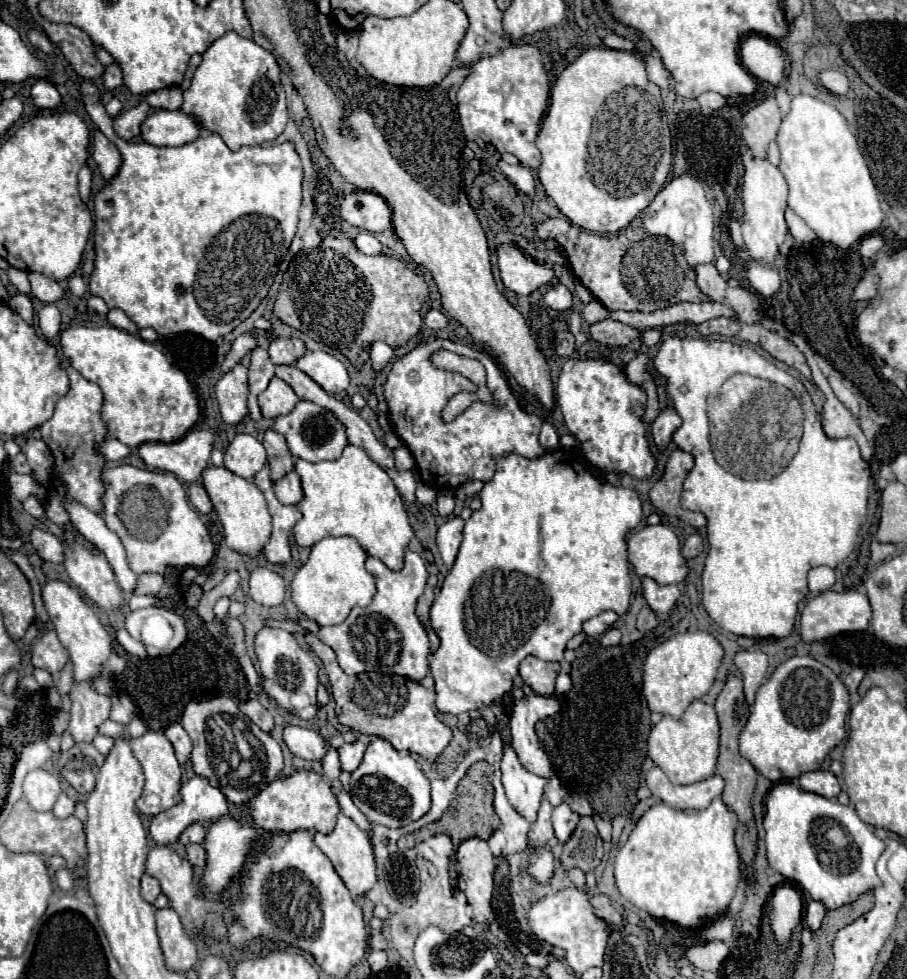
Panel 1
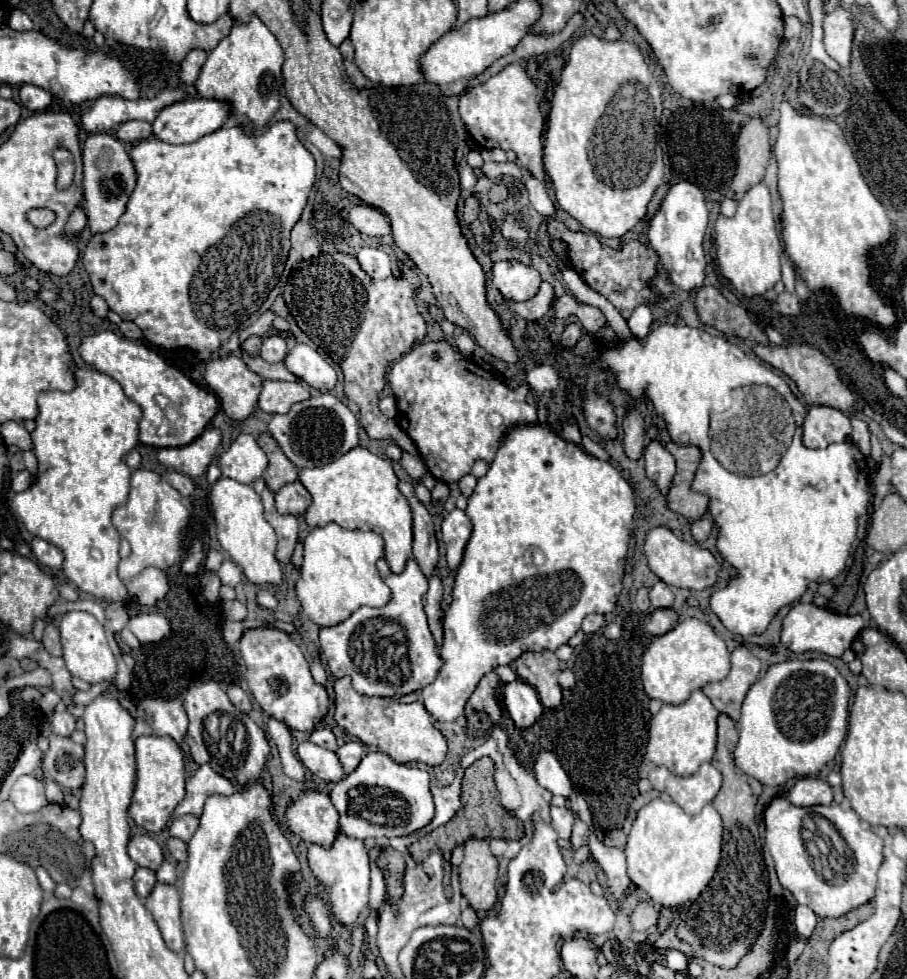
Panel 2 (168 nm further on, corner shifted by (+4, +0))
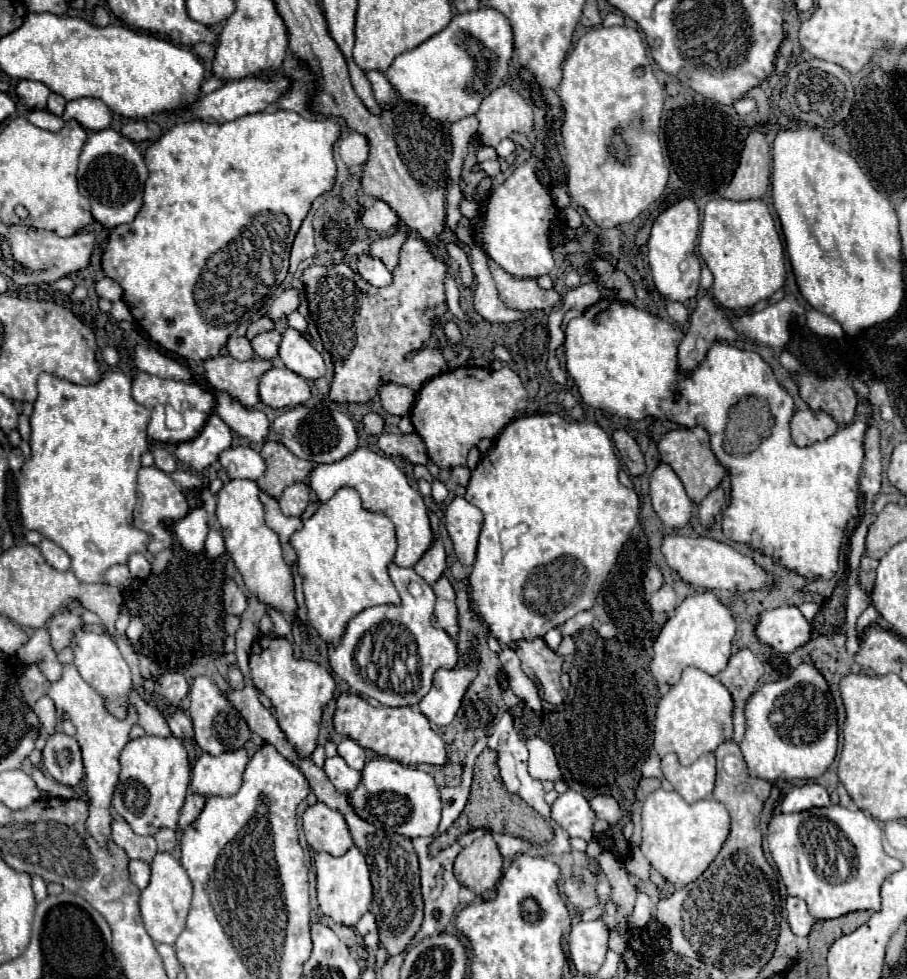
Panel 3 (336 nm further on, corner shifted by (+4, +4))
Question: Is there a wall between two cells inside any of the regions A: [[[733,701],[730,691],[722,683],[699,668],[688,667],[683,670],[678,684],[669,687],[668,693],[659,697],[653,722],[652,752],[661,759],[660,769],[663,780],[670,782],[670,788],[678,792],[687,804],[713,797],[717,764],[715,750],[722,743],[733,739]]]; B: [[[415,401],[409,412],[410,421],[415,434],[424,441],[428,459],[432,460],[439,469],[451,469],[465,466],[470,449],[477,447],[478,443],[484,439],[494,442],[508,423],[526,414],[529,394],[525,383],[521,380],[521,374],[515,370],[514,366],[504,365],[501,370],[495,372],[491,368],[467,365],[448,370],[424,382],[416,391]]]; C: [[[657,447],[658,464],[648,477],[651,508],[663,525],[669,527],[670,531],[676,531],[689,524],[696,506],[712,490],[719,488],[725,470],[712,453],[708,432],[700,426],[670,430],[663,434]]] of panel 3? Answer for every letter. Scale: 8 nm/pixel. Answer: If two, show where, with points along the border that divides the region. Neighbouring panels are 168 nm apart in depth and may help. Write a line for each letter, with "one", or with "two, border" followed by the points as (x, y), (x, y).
A: two, border (714, 753), (702, 753), (688, 765), (679, 763), (672, 752), (660, 758)
B: one
C: two, border (659, 460), (664, 461), (676, 474), (685, 493), (696, 505)

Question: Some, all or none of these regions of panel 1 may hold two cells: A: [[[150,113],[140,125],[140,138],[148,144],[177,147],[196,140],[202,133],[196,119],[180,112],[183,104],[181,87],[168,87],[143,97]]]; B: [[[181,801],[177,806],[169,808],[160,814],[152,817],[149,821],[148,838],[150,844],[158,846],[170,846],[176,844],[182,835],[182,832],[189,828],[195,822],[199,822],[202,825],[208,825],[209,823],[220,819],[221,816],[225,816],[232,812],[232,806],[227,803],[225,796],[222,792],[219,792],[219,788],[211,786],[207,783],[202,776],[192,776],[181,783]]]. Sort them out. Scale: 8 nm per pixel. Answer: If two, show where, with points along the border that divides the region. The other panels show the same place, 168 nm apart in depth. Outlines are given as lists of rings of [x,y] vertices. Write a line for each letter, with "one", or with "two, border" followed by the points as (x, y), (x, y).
A: two, border (150, 110), (155, 108), (178, 110)
B: one

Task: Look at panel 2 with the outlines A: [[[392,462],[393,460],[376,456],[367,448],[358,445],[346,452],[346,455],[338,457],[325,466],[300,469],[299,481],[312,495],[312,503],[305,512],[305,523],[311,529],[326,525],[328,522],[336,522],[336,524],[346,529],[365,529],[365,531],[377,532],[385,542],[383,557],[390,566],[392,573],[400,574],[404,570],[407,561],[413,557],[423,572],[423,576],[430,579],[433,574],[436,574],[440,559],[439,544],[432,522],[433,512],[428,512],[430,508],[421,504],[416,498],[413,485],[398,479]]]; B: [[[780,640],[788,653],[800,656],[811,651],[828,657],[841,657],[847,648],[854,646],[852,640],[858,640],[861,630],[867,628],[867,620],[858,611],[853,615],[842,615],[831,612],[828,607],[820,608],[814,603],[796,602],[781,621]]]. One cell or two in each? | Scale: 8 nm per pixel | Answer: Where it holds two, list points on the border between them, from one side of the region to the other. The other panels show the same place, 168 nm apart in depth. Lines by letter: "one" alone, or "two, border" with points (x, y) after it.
A: two, border (399, 480), (398, 486), (400, 491), (408, 501), (412, 512), (413, 556)
B: one

